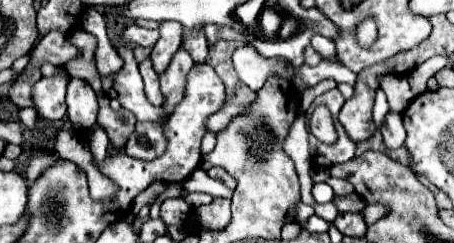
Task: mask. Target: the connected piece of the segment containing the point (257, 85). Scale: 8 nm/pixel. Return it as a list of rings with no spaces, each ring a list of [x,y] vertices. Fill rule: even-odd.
[[[250,45],[240,47],[234,53],[234,67],[240,71],[240,79],[245,80],[245,83],[258,91],[264,85],[268,75],[282,75],[284,79],[292,79],[292,65],[288,61],[282,59],[266,59],[262,57],[256,49],[252,49]]]

